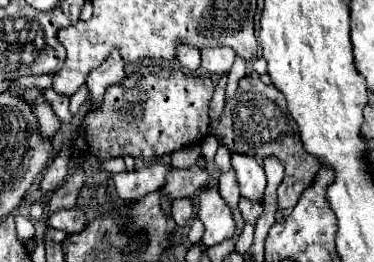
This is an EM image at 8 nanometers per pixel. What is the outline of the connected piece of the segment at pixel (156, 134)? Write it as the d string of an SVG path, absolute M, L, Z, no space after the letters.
M159 66L129 70L123 84L107 88L101 108L85 114L81 126L85 128L85 136L89 136L91 154L103 160L113 156L153 160L197 144L207 136L211 96L213 82L207 76Z

